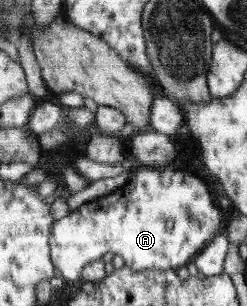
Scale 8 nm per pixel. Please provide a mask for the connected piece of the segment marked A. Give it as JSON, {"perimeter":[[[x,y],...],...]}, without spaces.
{"perimeter":[[[147,167],[138,168],[140,174],[144,177],[136,177],[140,179],[140,189],[134,193],[134,201],[128,201],[130,197],[116,197],[116,193],[111,193],[80,205],[54,222],[49,240],[51,262],[67,283],[80,279],[82,268],[89,263],[112,255],[122,257],[125,265],[134,271],[176,270],[190,263],[216,236],[222,225],[223,210],[214,205],[212,193],[202,179],[182,171],[162,171],[158,177],[158,171]]]}

